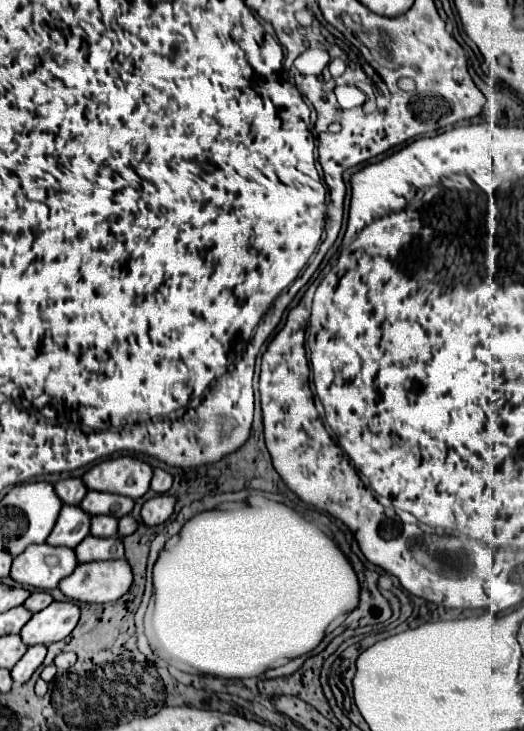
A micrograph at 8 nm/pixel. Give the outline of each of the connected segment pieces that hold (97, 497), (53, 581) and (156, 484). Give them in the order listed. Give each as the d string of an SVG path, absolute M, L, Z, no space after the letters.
M89 491L83 501L79 503L79 507L89 513L91 517L95 515L113 515L113 517L123 517L133 509L133 499L129 497L119 497L119 495L111 495L111 493L95 493Z
M31 545L21 555L13 559L9 577L23 585L41 591L51 591L59 585L61 579L73 573L75 569L75 551L67 547L51 545Z
M155 469L153 471L153 479L151 479L151 491L155 491L157 495L163 495L171 489L171 483L173 483L173 477L163 471L163 469Z

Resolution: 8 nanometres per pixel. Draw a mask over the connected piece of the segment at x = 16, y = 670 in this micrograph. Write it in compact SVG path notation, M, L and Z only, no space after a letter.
M45 645L29 647L27 653L25 653L25 655L17 661L17 665L11 669L11 679L13 679L13 683L25 683L25 681L29 681L29 677L33 675L33 671L43 663L45 653L47 653L47 647L45 647Z

